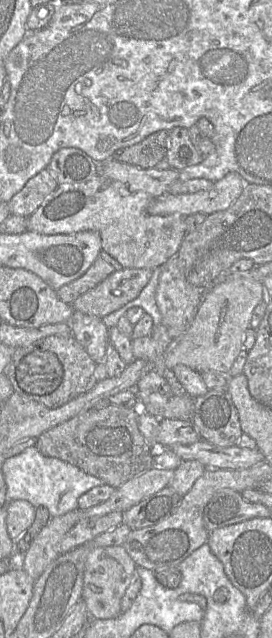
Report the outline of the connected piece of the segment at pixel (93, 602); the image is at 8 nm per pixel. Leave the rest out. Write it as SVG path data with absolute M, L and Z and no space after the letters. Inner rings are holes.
M123 545L96 547L85 561L82 598L90 618L114 619L122 614L121 600L136 572L136 564Z

